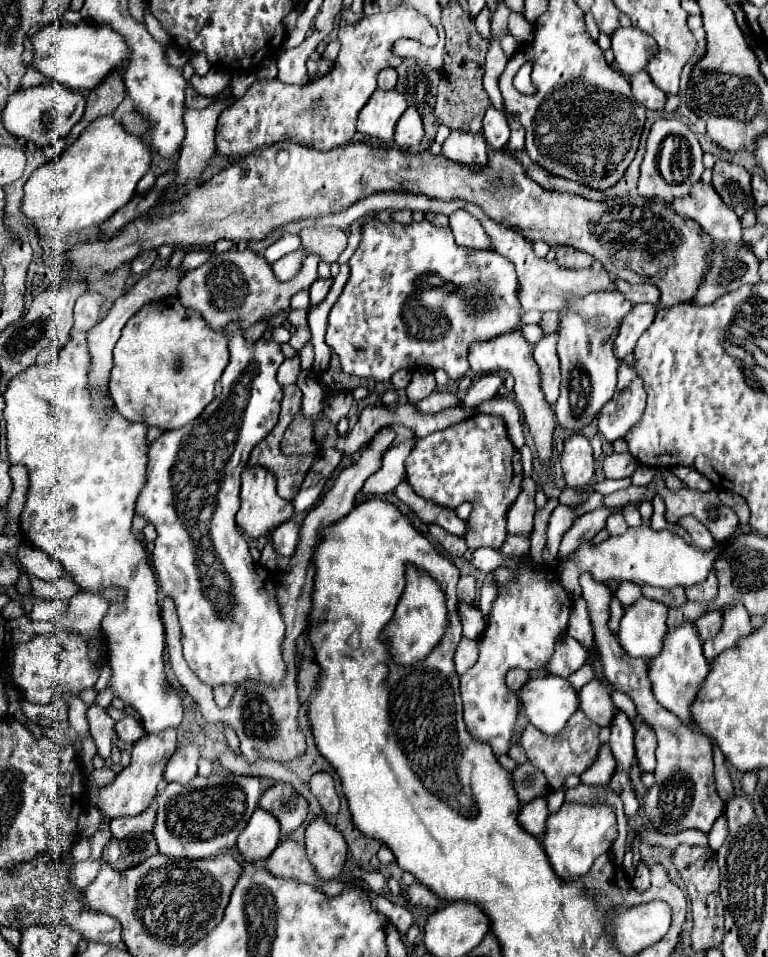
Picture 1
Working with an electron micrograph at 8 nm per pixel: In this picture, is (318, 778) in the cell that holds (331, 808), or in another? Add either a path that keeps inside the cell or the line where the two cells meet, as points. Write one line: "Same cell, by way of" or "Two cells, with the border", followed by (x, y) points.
Same cell, by way of (321, 795)

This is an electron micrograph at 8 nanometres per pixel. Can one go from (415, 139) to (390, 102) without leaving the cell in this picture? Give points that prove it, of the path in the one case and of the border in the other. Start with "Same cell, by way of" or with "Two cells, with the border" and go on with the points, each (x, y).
Two cells, with the border (393, 142), (395, 127), (397, 126), (397, 123), (399, 122), (401, 115), (403, 115), (403, 113), (408, 109), (408, 106)

